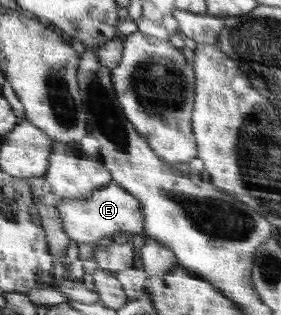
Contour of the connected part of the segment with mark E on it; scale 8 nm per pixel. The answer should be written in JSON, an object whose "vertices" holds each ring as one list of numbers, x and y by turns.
{"vertices":[[110,183,94,191,87,199,63,199,57,204,63,232,67,233,71,244,79,246,83,243,97,243,101,239,113,238,115,235,123,234,132,237,143,235,145,220,142,214,142,205,127,193,121,185]]}

